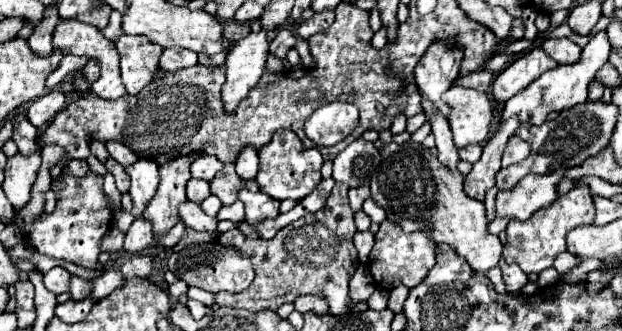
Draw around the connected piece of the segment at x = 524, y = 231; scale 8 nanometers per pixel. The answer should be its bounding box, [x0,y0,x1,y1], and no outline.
[502,186,594,274]

